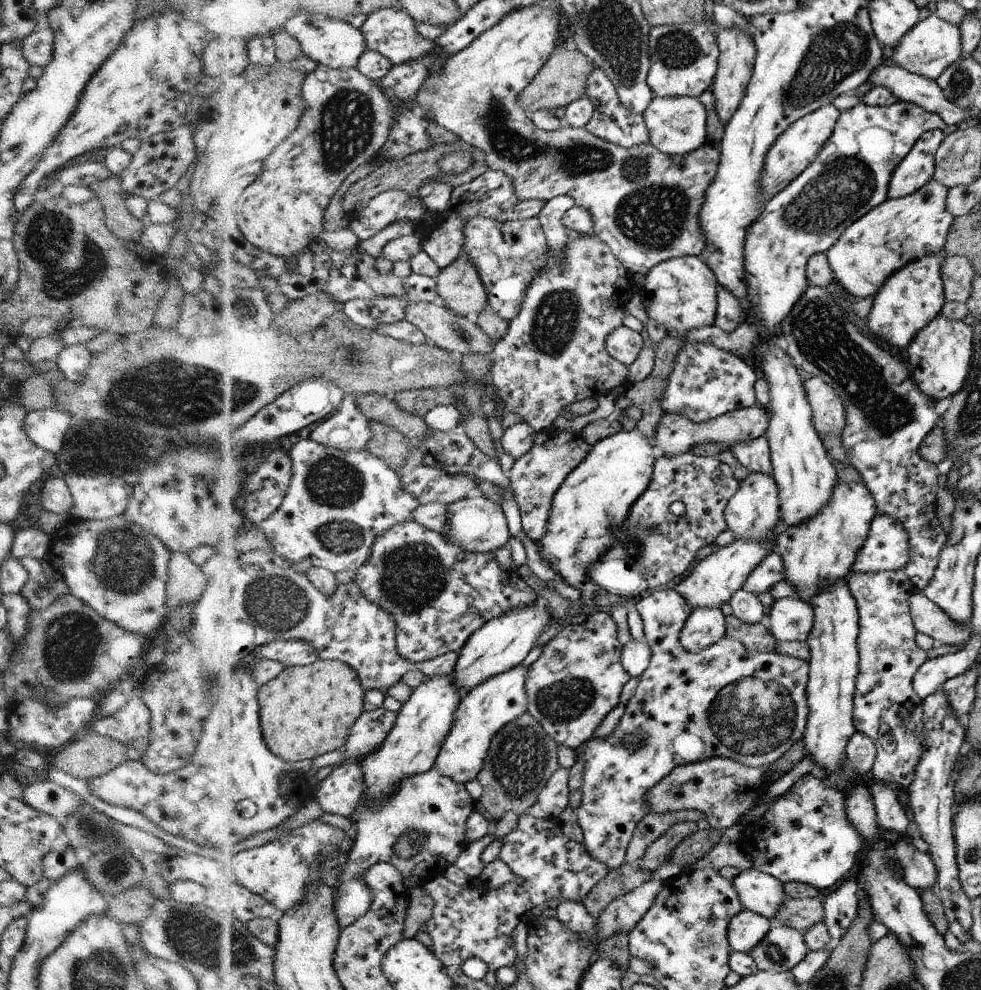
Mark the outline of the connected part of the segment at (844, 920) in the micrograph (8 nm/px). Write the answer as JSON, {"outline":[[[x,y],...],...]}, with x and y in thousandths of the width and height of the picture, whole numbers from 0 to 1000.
{"outline":[[[862,889],[854,899],[839,906],[840,931],[848,949],[856,949],[873,929],[877,919],[877,899],[875,890]]]}

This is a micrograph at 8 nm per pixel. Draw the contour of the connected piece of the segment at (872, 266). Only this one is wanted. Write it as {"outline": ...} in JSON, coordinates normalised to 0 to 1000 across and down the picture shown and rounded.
{"outline":[[[950,182],[924,200],[907,202],[905,199],[893,211],[871,224],[864,232],[858,234],[853,246],[841,255],[850,283],[874,301],[887,301],[895,297],[895,293],[909,277],[928,265],[960,255],[967,232],[975,222],[964,212],[966,193],[964,188]]]}

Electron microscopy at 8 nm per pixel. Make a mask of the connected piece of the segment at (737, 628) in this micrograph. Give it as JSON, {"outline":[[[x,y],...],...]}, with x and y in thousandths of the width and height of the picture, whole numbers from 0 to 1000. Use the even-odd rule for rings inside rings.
{"outline":[[[740,622],[740,643],[752,645],[765,659],[779,659],[791,657],[793,646],[785,640],[779,628],[773,630],[758,630],[751,622]]]}

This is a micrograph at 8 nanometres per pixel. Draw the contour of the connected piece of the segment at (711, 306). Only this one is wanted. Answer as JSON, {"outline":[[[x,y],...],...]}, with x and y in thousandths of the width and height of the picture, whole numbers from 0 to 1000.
{"outline":[[[699,257],[695,261],[683,261],[663,273],[652,294],[661,323],[667,323],[679,331],[680,337],[700,336],[728,328],[734,287],[728,273],[715,259]]]}

